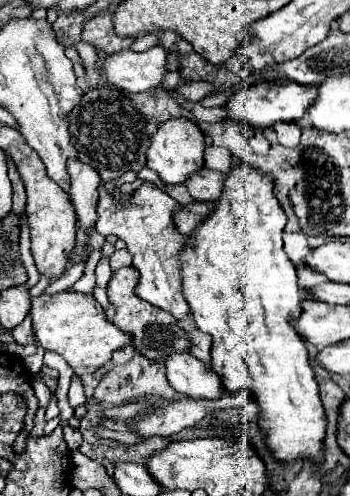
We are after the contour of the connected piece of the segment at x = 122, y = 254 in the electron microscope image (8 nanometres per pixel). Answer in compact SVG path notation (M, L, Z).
M114 251L114 255L110 257L110 267L112 267L112 271L118 271L118 269L122 269L122 267L126 267L126 265L132 265L130 253L128 253L128 251Z

